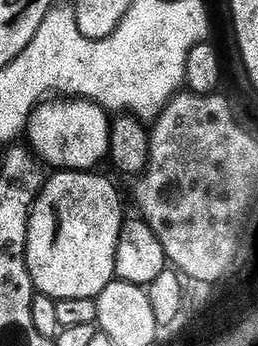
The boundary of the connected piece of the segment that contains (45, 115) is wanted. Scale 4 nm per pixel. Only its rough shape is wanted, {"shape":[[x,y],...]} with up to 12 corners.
{"shape":[[51,98],[31,113],[29,147],[55,170],[108,159],[111,120],[92,100]]}

